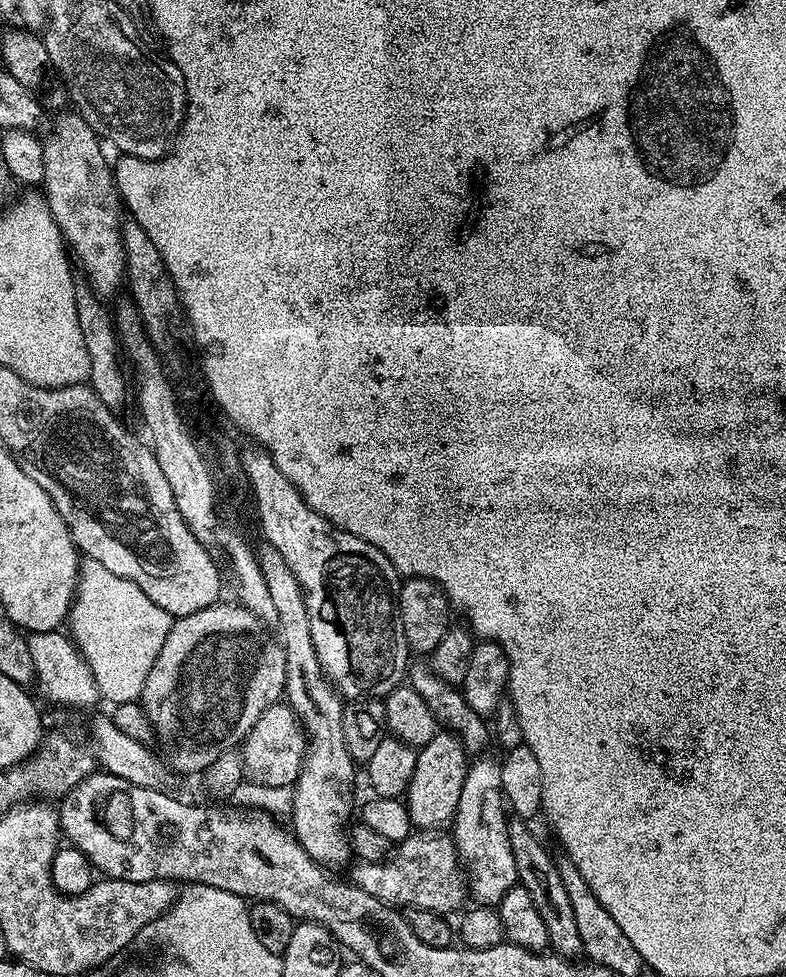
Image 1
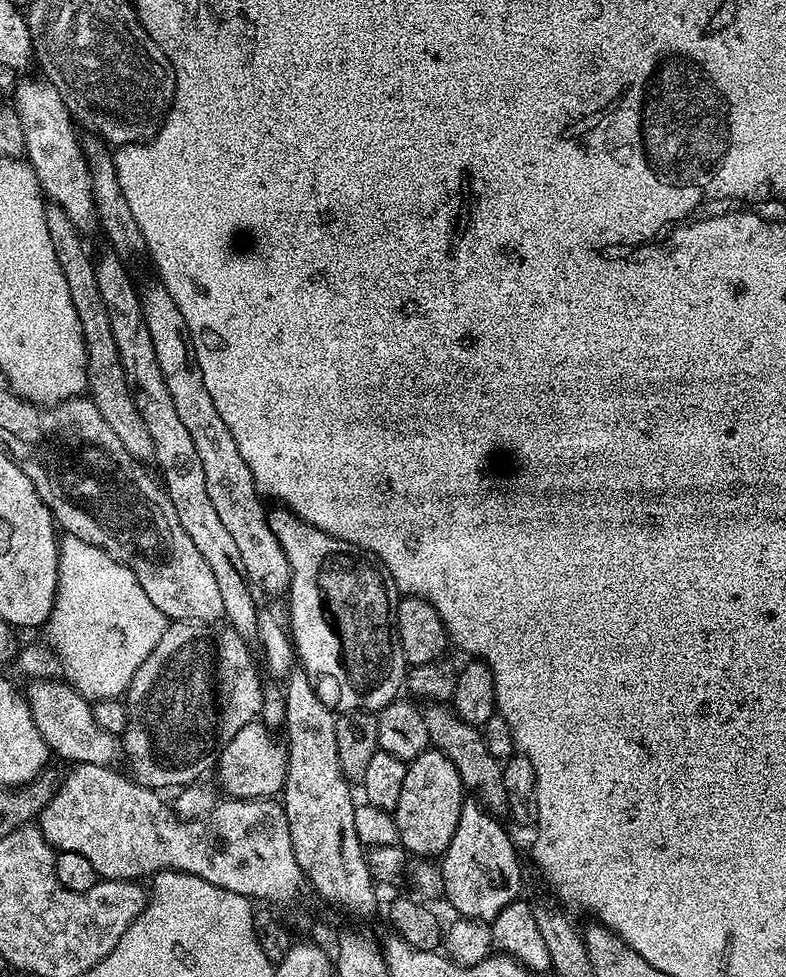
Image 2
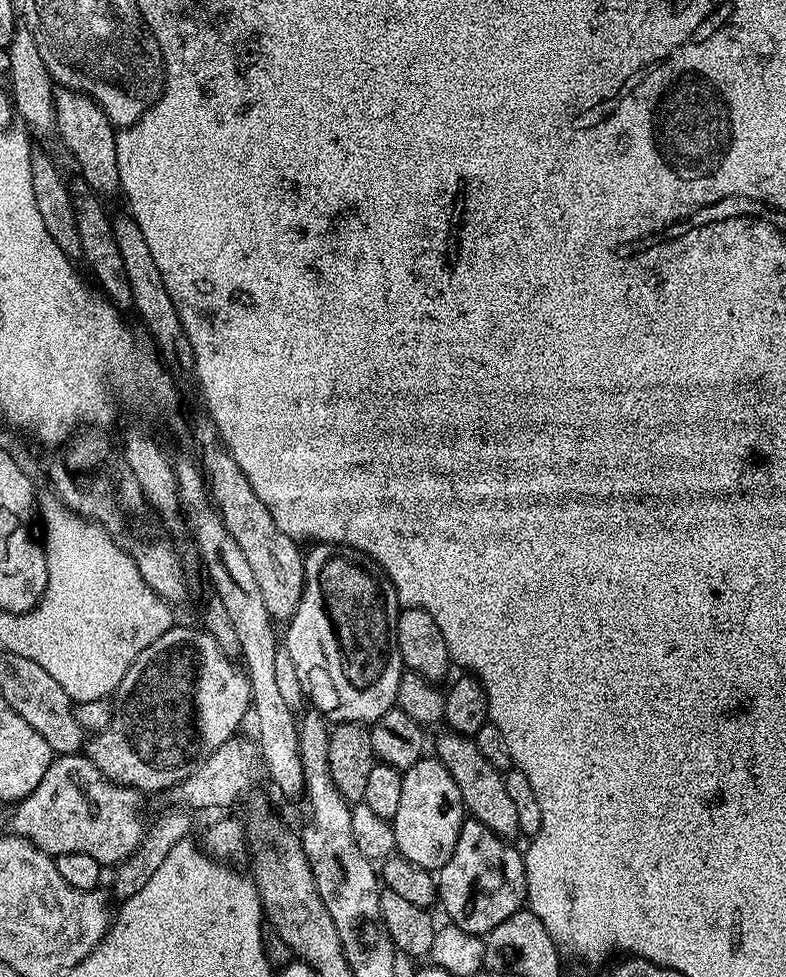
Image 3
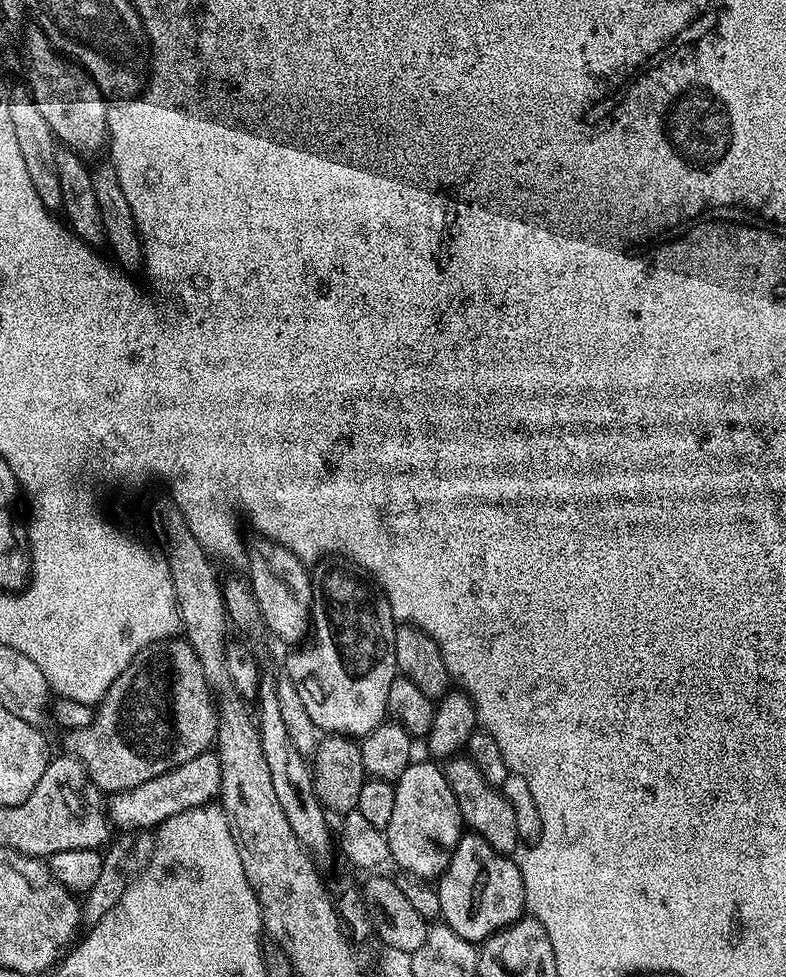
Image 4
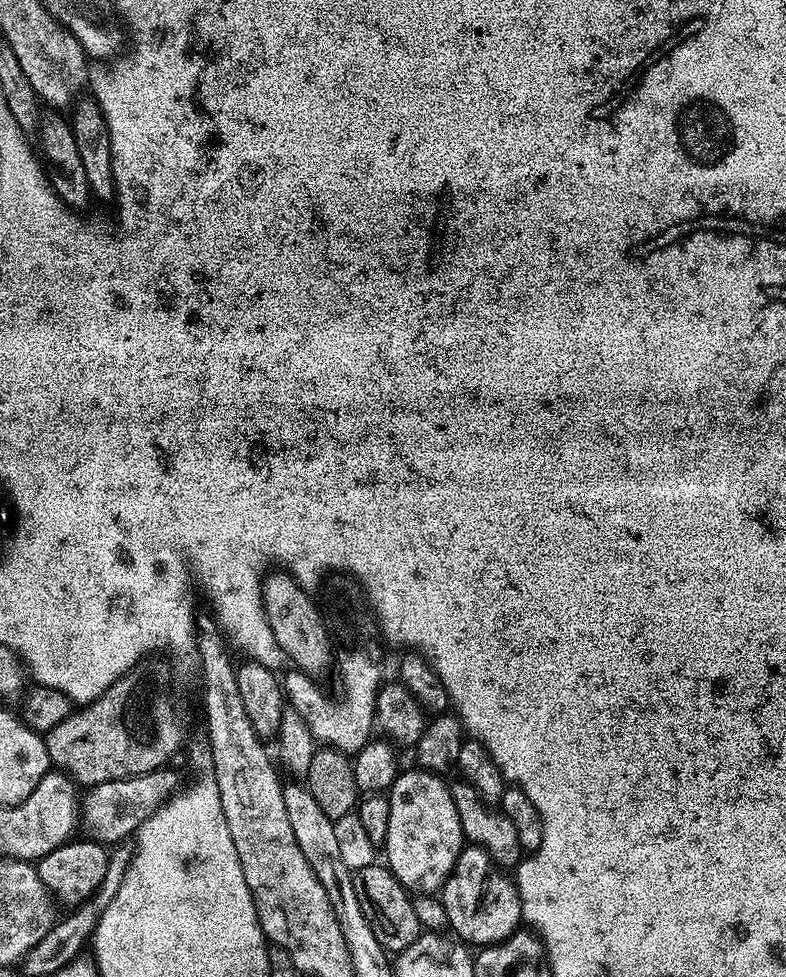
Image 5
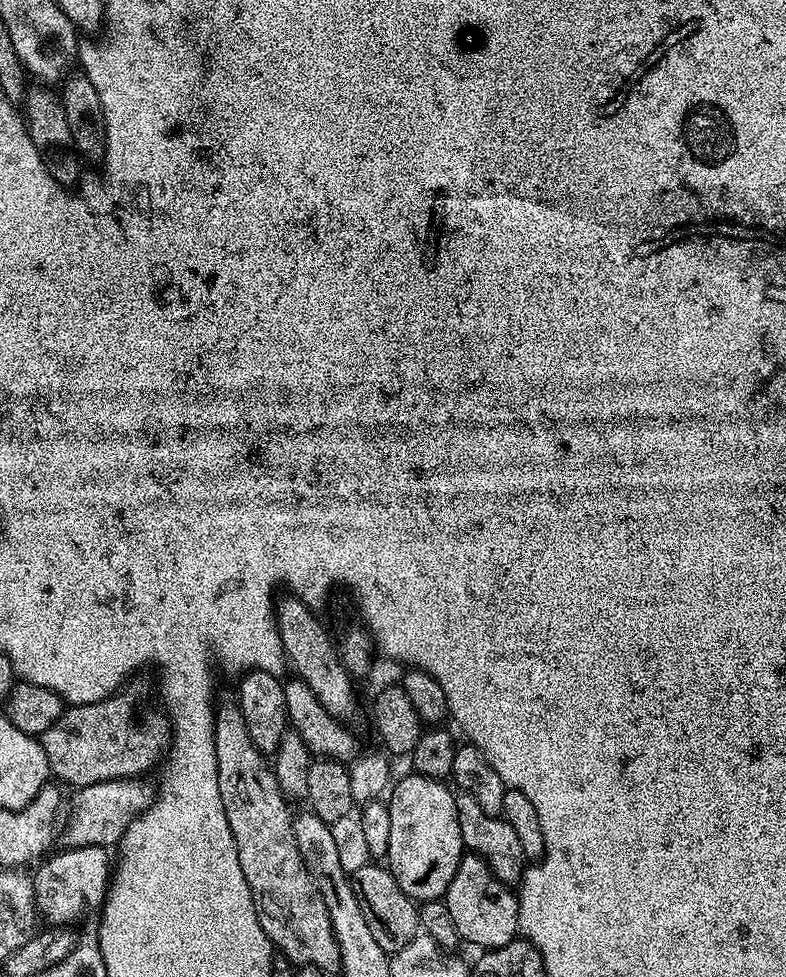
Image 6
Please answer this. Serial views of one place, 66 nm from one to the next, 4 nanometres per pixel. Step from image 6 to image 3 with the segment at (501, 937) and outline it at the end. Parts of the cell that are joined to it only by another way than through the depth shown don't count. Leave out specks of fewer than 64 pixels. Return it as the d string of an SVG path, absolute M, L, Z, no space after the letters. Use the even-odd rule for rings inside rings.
M468 818L460 828L458 842L454 846L454 854L446 866L438 870L438 904L444 907L447 919L462 930L481 938L487 937L494 926L506 922L510 914L521 911L525 907L528 887L526 886L526 870L521 849L515 848L515 843L509 842L505 837L494 834L482 822Z

